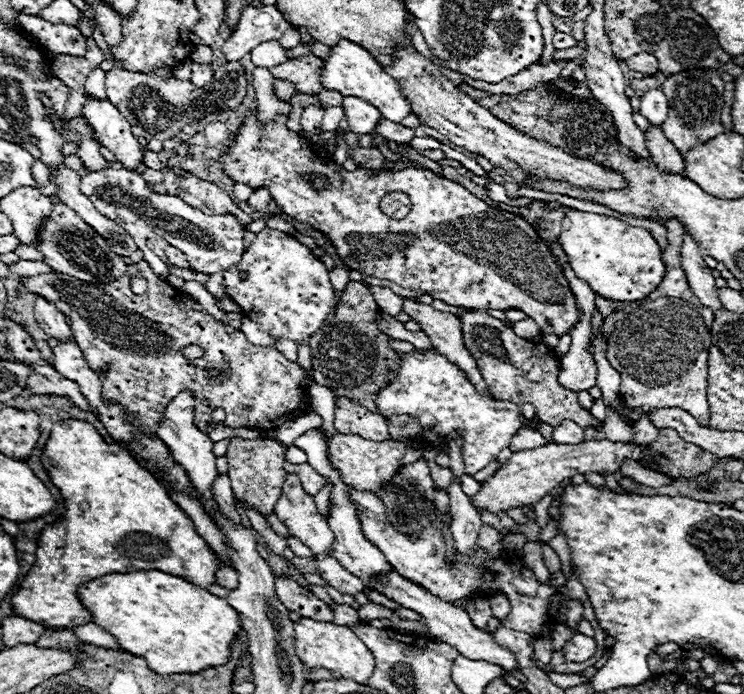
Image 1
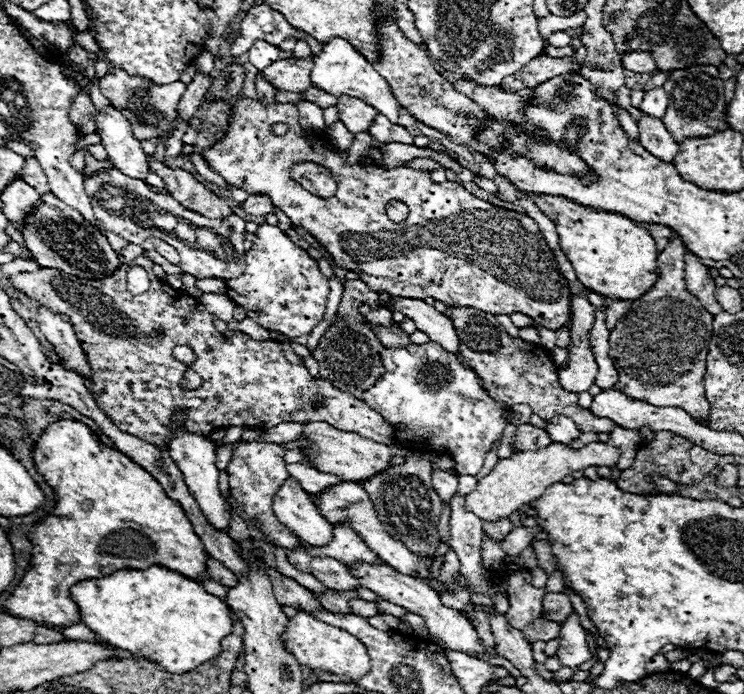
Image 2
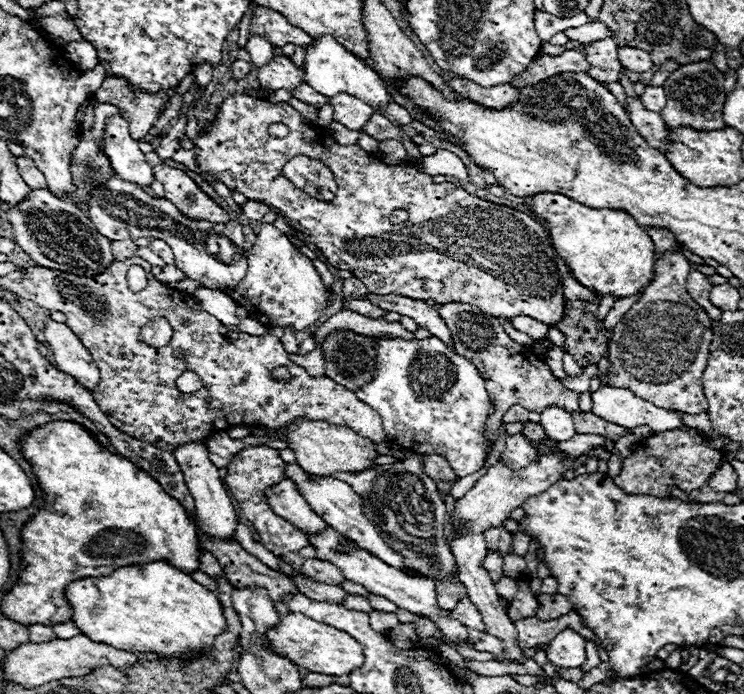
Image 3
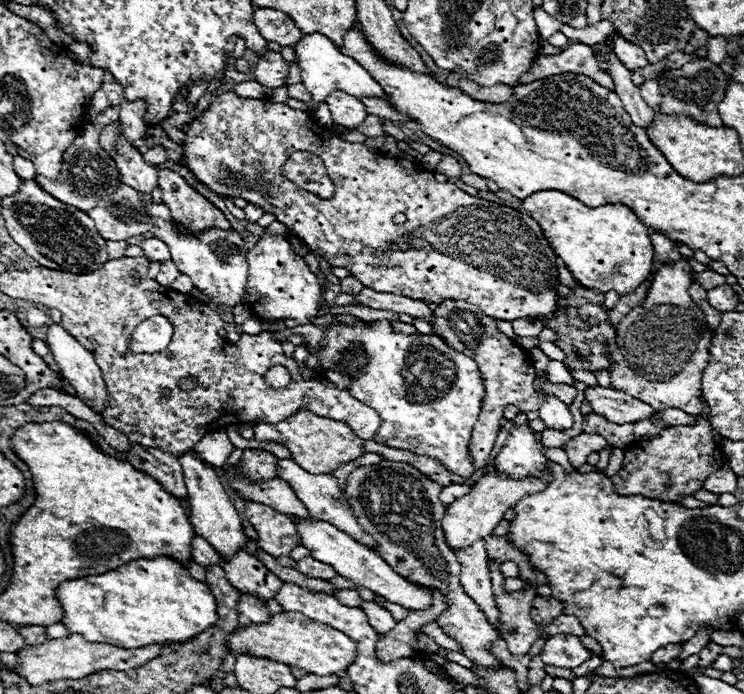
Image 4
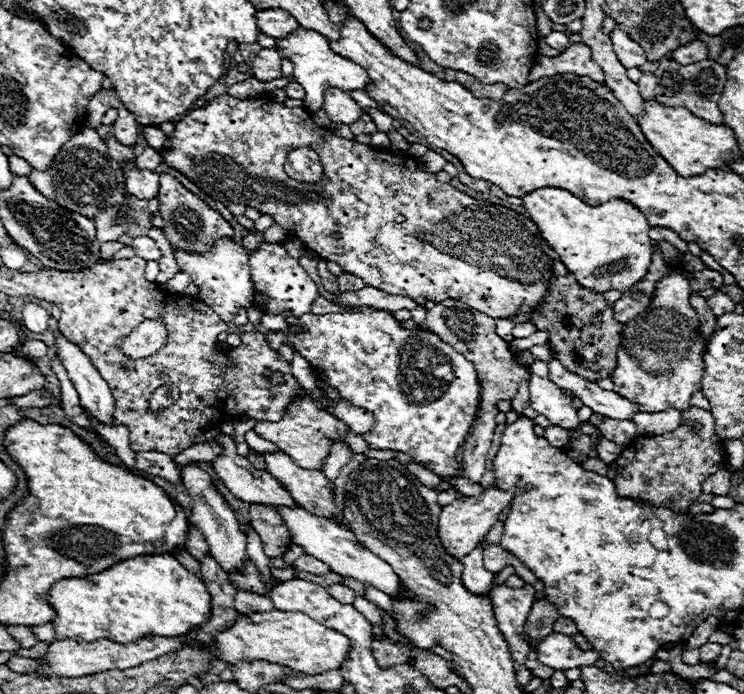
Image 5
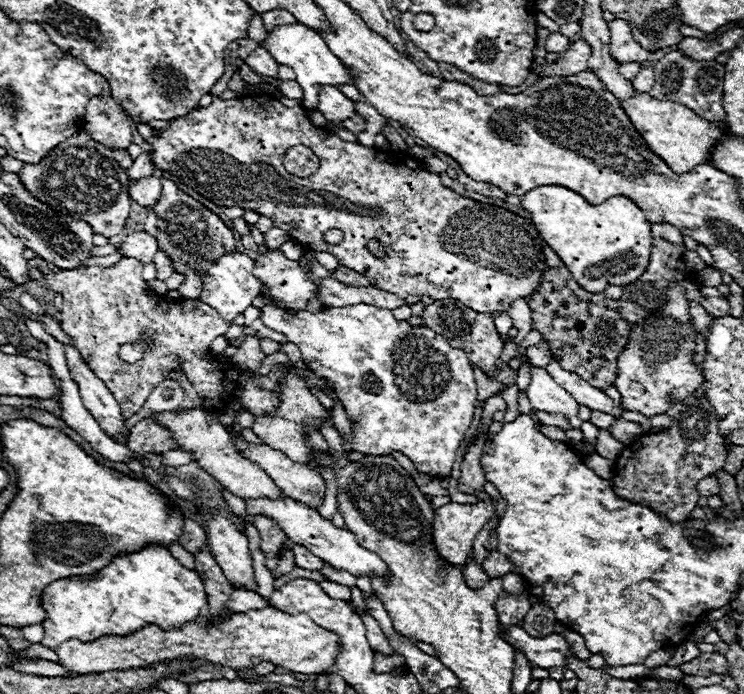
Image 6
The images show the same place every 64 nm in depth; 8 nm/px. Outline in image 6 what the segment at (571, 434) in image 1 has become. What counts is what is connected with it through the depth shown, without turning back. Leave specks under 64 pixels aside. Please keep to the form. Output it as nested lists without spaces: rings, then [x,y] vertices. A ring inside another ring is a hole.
[[[532,366],[530,374],[532,374],[532,382],[526,394],[532,408],[544,410],[550,414],[562,414],[570,420],[572,428],[580,428],[582,420],[578,418],[578,402],[548,376],[546,368]]]

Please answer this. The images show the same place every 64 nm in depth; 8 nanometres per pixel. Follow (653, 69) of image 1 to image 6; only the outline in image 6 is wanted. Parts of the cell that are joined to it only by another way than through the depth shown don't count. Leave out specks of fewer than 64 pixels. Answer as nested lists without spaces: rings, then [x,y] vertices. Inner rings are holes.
[[[612,20],[608,24],[610,28],[610,52],[612,56],[622,62],[622,64],[628,64],[628,62],[646,62],[646,60],[656,63],[660,58],[664,57],[666,52],[664,50],[658,50],[656,52],[648,52],[644,50],[630,34],[630,28],[624,20]]]

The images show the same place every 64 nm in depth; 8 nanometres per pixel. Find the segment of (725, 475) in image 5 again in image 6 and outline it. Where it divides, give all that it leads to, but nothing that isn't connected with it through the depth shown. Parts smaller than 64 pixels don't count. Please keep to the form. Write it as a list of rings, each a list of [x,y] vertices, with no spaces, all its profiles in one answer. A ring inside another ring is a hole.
[[[708,476],[708,478],[700,480],[696,488],[698,488],[700,496],[706,496],[706,498],[716,496],[716,494],[720,494],[720,480],[716,476]]]

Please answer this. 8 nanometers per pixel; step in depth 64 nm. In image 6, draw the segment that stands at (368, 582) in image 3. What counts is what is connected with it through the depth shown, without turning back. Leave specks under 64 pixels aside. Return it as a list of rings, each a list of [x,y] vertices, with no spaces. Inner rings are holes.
[[[260,498],[260,500],[246,500],[246,512],[250,516],[254,514],[264,514],[264,516],[270,516],[286,534],[288,538],[294,542],[294,544],[300,544],[308,550],[314,552],[314,556],[318,556],[320,560],[328,562],[330,566],[334,568],[340,568],[340,570],[346,570],[346,572],[352,572],[352,576],[388,576],[388,566],[386,562],[382,562],[374,552],[362,548],[354,534],[348,532],[348,530],[342,530],[342,528],[336,528],[330,520],[322,518],[316,510],[308,508],[306,504],[302,502],[296,502],[292,498],[284,498],[284,500],[268,500],[268,498]]]

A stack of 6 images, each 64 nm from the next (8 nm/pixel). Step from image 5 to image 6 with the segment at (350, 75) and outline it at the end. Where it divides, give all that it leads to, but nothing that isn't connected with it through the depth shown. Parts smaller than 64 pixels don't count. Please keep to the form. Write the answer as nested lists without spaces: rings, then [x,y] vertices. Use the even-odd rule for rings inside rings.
[[[292,24],[292,26],[280,26],[274,32],[268,32],[268,40],[264,44],[260,44],[262,48],[268,48],[268,52],[272,52],[272,56],[276,58],[278,64],[286,64],[296,72],[296,82],[302,86],[304,90],[304,108],[306,110],[316,110],[318,106],[318,92],[324,84],[332,84],[332,86],[342,86],[342,84],[354,84],[354,78],[350,74],[350,70],[342,64],[342,60],[338,56],[334,56],[330,52],[330,48],[326,46],[324,38],[306,28],[304,24]]]

